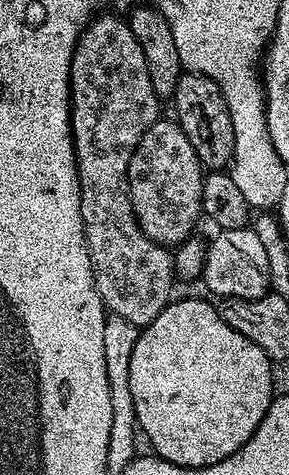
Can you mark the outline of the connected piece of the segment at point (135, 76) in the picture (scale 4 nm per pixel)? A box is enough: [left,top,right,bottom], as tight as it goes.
[71,16,176,326]

